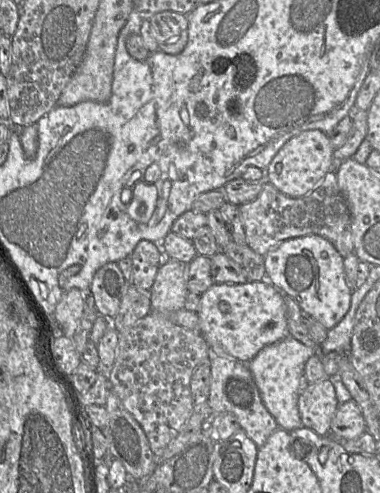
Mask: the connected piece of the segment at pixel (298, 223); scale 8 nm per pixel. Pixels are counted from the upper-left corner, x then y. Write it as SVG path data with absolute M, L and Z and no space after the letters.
M332 169L307 195L300 198L286 196L266 182L253 201L239 206L247 245L265 256L279 243L306 235L319 235L329 240L343 258L354 254L351 215L338 186L336 170Z

